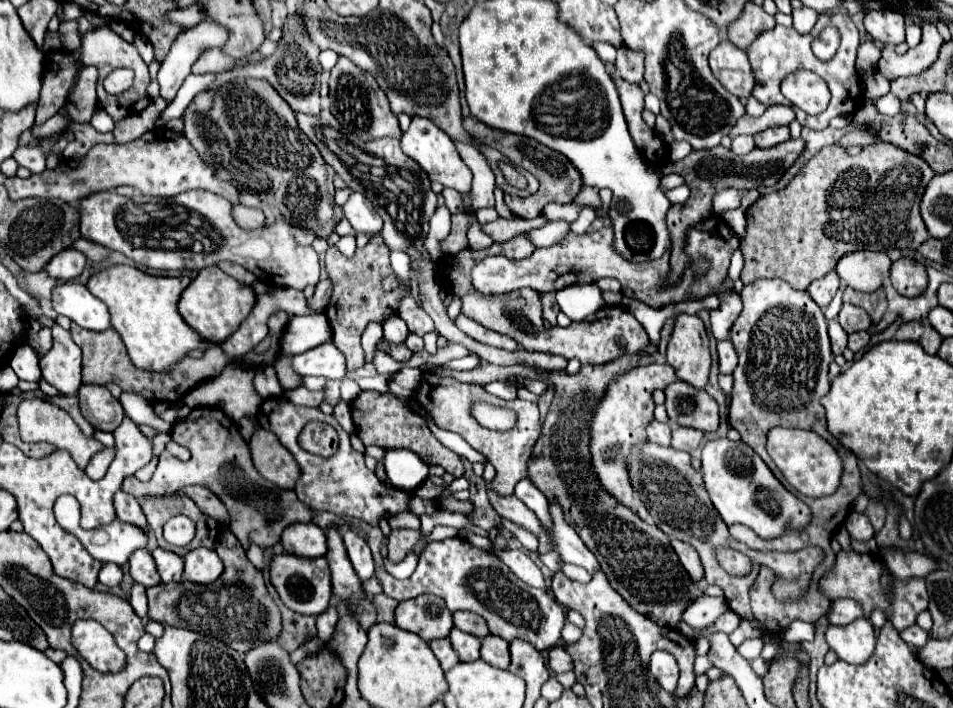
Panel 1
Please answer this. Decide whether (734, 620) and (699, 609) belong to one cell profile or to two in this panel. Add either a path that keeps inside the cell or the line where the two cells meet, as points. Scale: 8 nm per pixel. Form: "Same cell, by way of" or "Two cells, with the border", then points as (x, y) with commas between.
Two cells, with the border (709, 630), (709, 627), (713, 626), (720, 619), (720, 616), (722, 616), (722, 614), (724, 614), (724, 612), (726, 612), (726, 610), (729, 609)

